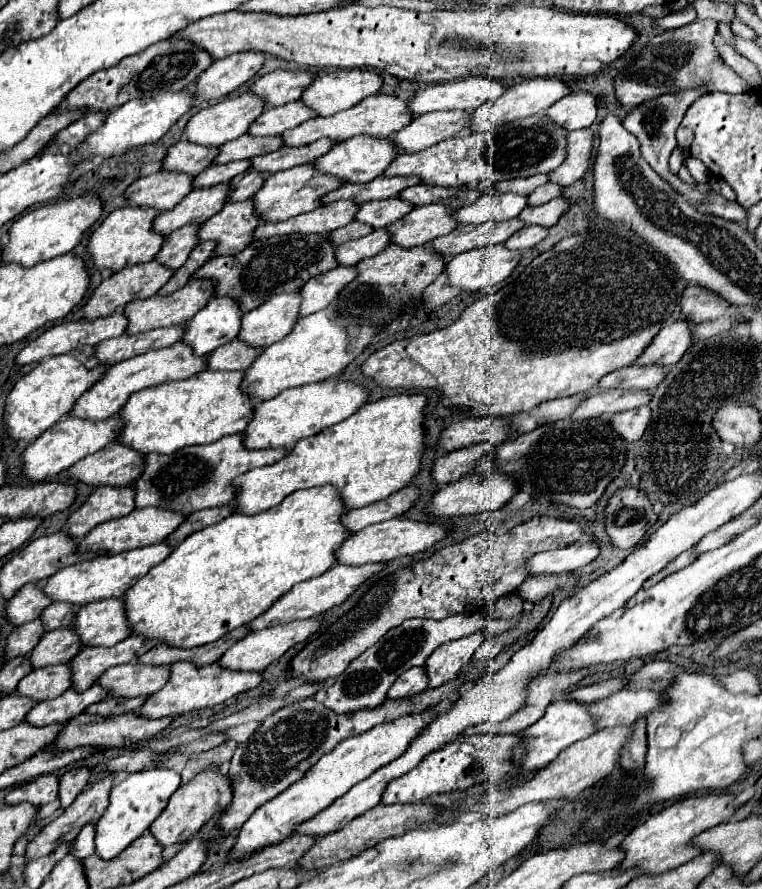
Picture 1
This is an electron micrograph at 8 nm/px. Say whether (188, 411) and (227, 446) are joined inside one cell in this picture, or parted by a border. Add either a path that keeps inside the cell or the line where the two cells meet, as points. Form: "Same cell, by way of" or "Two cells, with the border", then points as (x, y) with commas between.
Two cells, with the border (145, 456), (148, 453), (171, 455), (180, 449), (212, 444), (222, 439), (222, 437), (238, 433), (242, 434)

